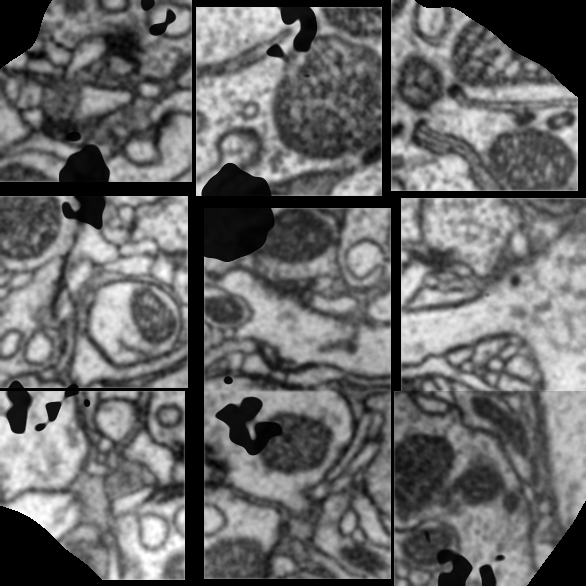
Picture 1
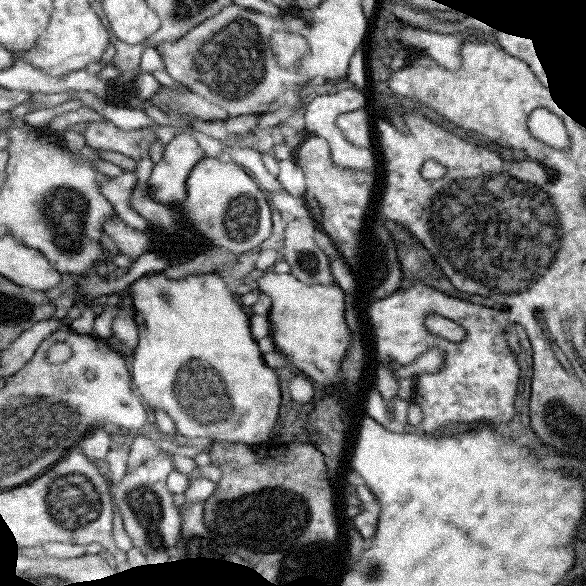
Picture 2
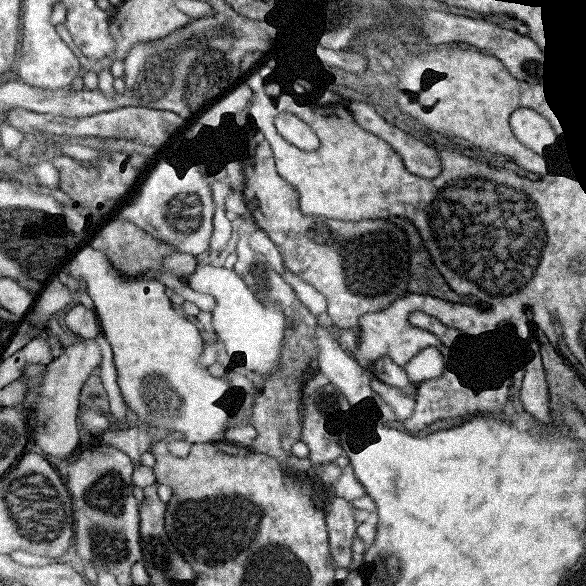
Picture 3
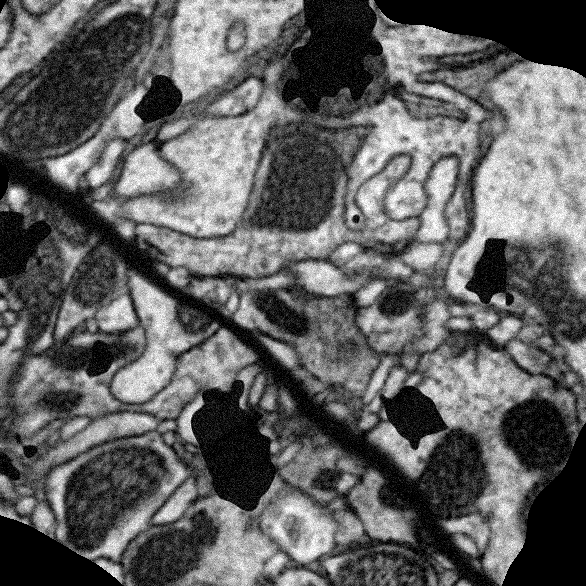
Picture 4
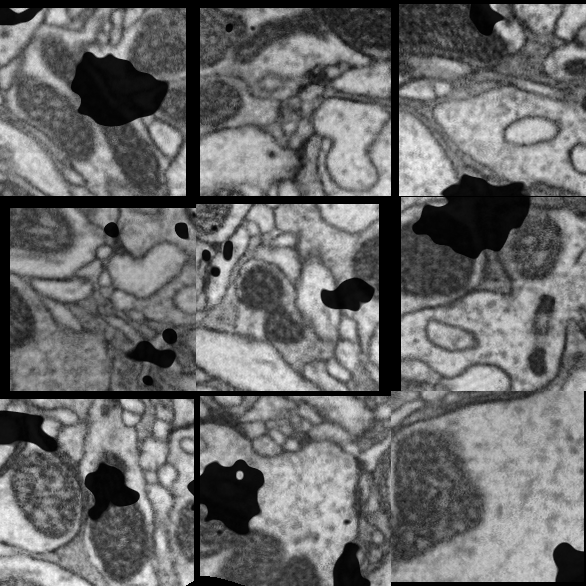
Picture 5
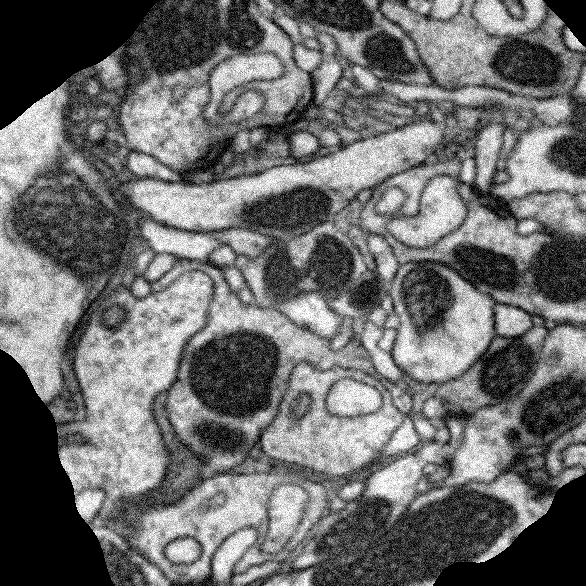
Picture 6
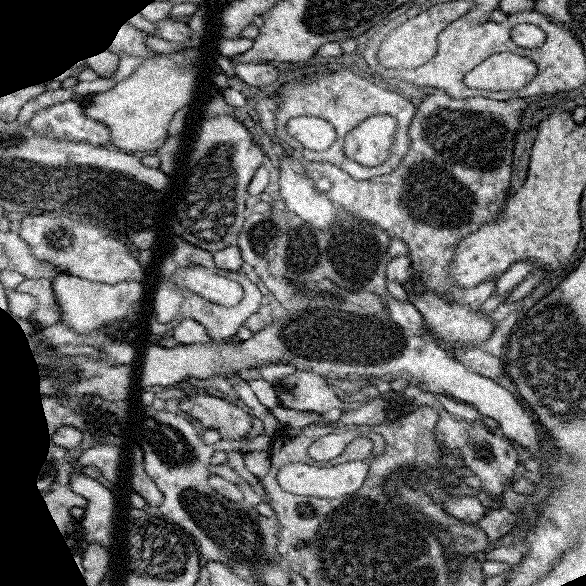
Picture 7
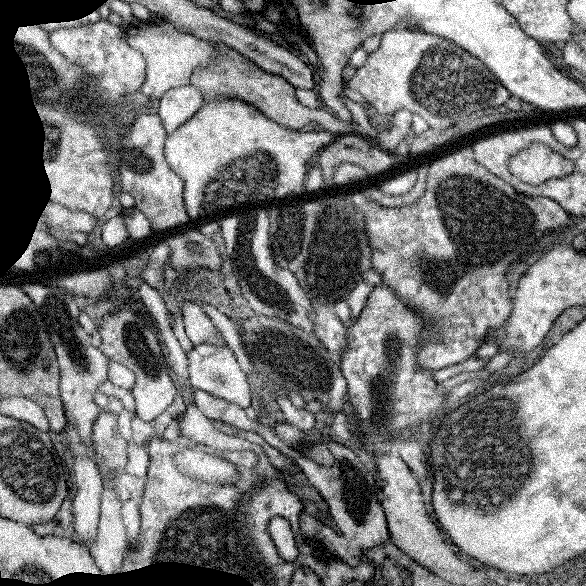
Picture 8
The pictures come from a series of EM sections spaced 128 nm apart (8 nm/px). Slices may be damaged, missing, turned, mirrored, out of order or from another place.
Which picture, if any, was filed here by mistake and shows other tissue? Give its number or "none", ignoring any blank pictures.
none

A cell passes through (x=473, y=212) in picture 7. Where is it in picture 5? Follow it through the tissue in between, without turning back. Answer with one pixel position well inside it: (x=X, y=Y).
(x=428, y=257)

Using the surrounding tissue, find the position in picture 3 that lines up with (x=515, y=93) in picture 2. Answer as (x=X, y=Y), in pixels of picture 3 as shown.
(x=496, y=93)

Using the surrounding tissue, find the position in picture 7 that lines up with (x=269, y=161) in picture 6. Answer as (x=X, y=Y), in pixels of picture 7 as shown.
(x=332, y=385)

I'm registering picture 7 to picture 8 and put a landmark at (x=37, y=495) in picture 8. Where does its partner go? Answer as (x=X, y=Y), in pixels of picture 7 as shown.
(x=163, y=570)

